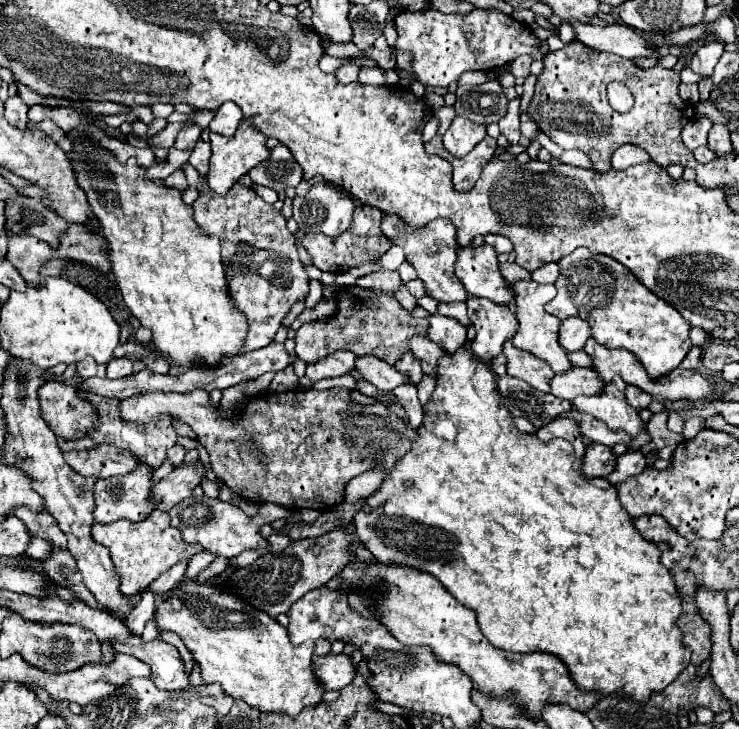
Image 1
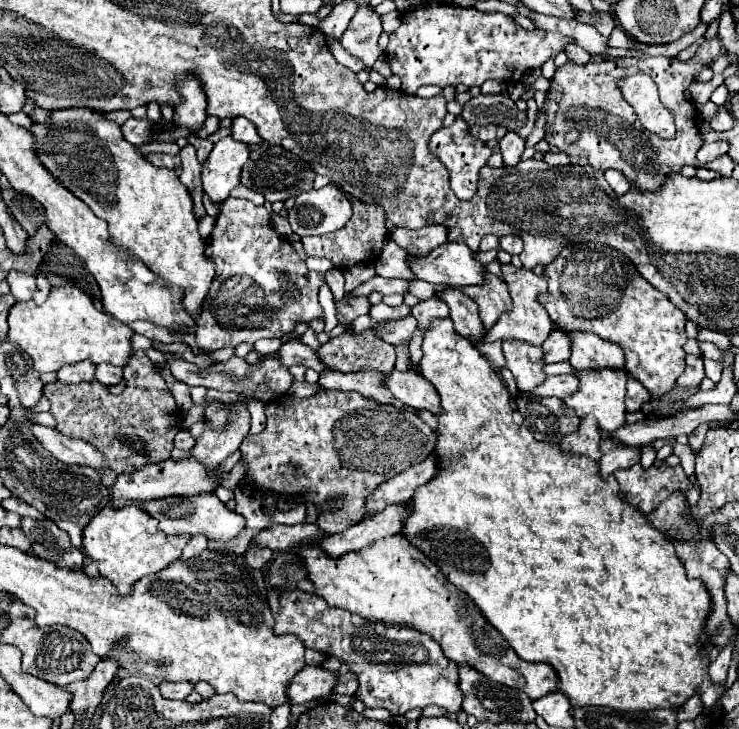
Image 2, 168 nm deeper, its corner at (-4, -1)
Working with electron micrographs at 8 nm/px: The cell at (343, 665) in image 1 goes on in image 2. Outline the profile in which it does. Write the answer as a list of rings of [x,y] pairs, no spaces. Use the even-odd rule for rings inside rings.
[[[304,666],[304,670],[300,670],[288,684],[288,690],[286,690],[288,700],[292,704],[306,704],[320,696],[328,696],[336,680],[338,676],[324,668]]]

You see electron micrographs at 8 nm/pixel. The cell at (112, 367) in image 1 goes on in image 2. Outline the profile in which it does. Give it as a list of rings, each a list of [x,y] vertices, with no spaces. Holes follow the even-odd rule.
[[[100,364],[100,366],[96,366],[94,380],[98,380],[104,386],[116,386],[116,384],[120,384],[120,368],[112,366],[112,364]]]

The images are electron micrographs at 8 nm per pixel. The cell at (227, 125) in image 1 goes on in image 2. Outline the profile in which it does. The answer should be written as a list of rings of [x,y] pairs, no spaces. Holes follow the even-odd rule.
[[[236,118],[232,124],[232,138],[244,144],[262,144],[264,140],[256,132],[256,126],[246,118]]]

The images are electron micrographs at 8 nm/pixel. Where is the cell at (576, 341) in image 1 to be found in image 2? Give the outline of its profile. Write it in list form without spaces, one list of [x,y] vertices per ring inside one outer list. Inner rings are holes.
[[[554,330],[540,348],[542,348],[542,352],[544,352],[544,362],[546,362],[546,364],[566,362],[566,360],[568,360],[568,354],[570,354],[568,336],[562,334],[560,330]]]

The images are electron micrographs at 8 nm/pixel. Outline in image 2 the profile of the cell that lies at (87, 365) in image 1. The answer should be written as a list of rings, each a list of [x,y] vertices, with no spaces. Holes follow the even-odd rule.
[[[80,362],[80,364],[68,364],[68,366],[62,366],[58,372],[56,372],[56,378],[58,382],[62,384],[78,384],[78,382],[90,382],[92,380],[92,374],[94,374],[96,366],[92,362]]]

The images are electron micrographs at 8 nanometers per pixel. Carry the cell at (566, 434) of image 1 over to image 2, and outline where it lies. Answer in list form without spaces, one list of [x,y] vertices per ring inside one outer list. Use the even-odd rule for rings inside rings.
[[[590,414],[580,422],[580,428],[560,442],[560,450],[564,454],[582,454],[592,460],[600,460],[600,440],[602,440],[602,430],[596,422],[596,418]]]

